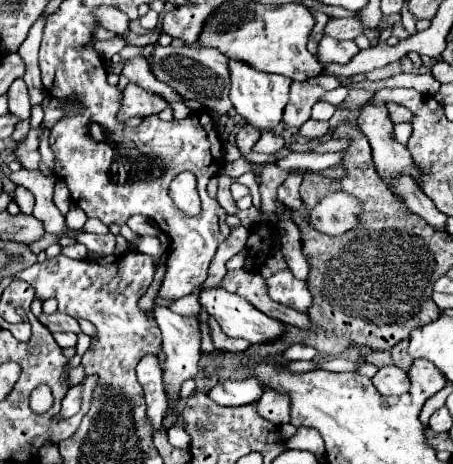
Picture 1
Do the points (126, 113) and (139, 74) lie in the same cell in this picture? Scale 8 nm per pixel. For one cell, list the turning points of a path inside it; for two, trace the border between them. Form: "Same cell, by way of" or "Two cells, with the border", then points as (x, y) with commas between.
Two cells, with the border (130, 83), (135, 84), (137, 87), (143, 88), (146, 92), (152, 93), (153, 95), (161, 96), (161, 99), (164, 99), (169, 105)

